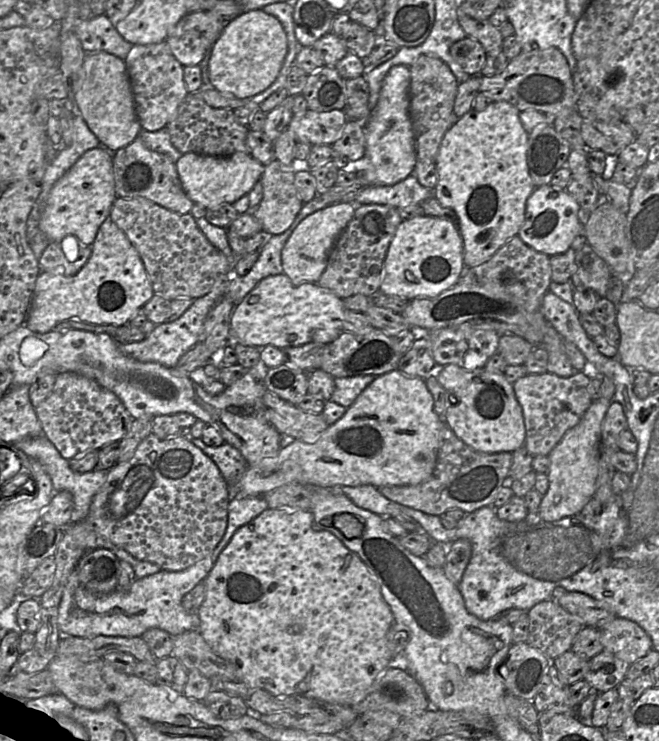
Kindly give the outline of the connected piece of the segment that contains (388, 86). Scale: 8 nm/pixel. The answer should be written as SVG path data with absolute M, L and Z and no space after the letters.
M399 64L390 68L383 79L378 102L371 110L368 121L365 125L365 157L374 168L375 180L371 185L389 186L405 179L413 174L416 162L416 140L414 130L409 114L409 85L410 71L409 67Z

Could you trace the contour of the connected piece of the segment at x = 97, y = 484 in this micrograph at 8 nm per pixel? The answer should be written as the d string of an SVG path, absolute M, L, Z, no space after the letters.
M45 437L25 438L14 444L14 447L23 452L29 458L36 460L49 475L54 492L68 491L73 496L74 510L71 523L77 523L85 519L89 513L90 505L98 490L107 480L109 470L92 470L79 473L70 468L68 460L64 459L54 445Z

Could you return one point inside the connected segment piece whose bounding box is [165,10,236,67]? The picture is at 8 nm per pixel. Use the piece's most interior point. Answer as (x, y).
(189, 39)

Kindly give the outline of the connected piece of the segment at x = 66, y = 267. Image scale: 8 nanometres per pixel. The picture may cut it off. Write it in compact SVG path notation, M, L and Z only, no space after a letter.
M49 241L39 258L40 272L48 272L54 275L75 275L88 261L91 255L91 246L79 243L78 257L69 261L59 242Z

